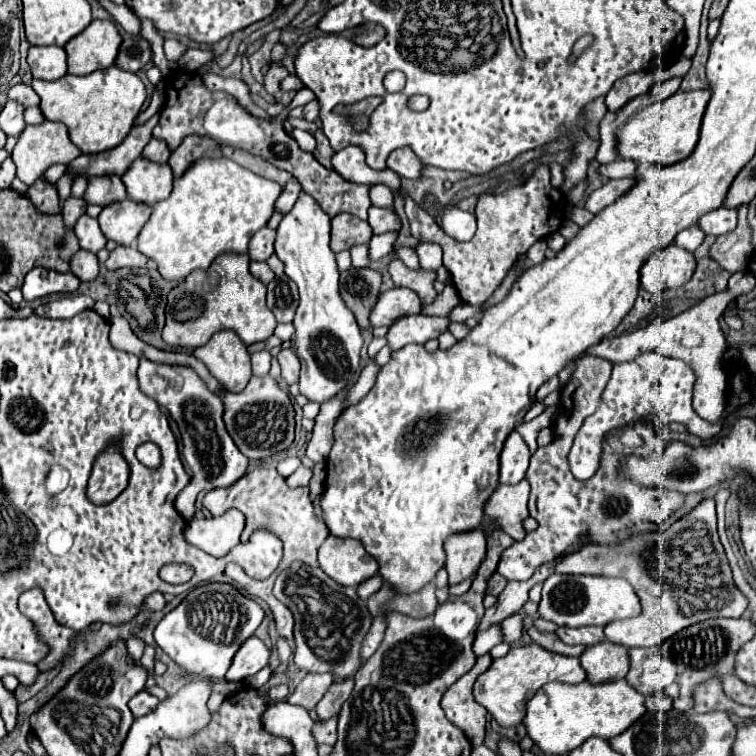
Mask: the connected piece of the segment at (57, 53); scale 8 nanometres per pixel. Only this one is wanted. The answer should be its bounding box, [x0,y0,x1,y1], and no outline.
[28,47,66,81]

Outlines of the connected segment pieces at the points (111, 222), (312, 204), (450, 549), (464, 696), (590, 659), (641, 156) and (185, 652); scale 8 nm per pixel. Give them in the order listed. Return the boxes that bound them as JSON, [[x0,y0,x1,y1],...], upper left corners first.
[[98,199,152,245],[274,193,362,403],[444,527,486,585],[442,653,492,745],[580,641,630,685],[616,89,710,167],[154,583,262,677]]

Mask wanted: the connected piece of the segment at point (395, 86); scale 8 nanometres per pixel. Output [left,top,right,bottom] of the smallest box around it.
[383,71,406,93]

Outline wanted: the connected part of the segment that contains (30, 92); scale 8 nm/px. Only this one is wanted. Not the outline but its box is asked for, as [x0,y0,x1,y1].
[8,83,40,107]

